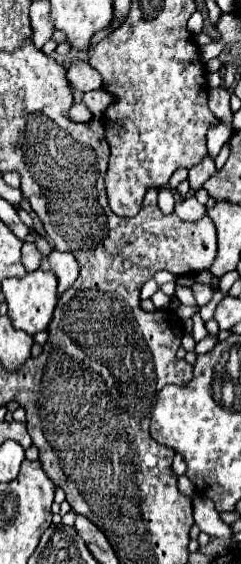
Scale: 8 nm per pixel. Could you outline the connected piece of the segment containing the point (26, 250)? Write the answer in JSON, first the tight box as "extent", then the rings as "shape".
{"extent":[21,242,41,271],"shape":[[[23,242],[21,249],[21,261],[25,265],[27,271],[35,271],[39,269],[39,263],[41,263],[41,253],[37,251],[35,243]]]}

